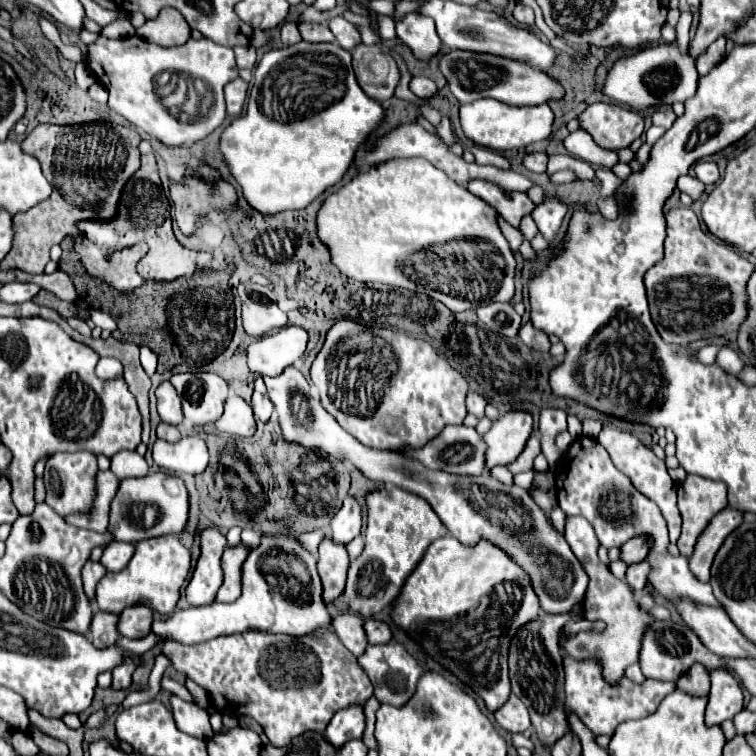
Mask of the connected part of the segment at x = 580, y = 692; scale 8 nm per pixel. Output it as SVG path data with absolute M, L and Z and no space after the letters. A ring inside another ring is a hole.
M563 654L563 668L565 668L565 716L569 718L575 714L595 736L613 736L615 728L625 720L639 720L655 712L661 700L675 690L673 682L659 682L659 680L645 680L643 684L631 682L623 676L619 682L609 684L603 676L603 664L597 658L577 660L569 654Z

